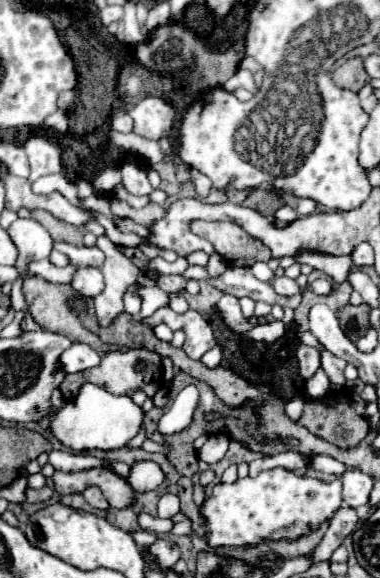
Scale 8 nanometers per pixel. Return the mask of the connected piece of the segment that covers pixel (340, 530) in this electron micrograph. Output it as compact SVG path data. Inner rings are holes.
M339 508L335 512L335 516L329 522L329 530L325 532L323 540L319 542L319 546L313 550L313 562L321 562L321 560L329 560L333 550L341 546L341 542L353 534L355 526L357 526L359 518L355 508Z

